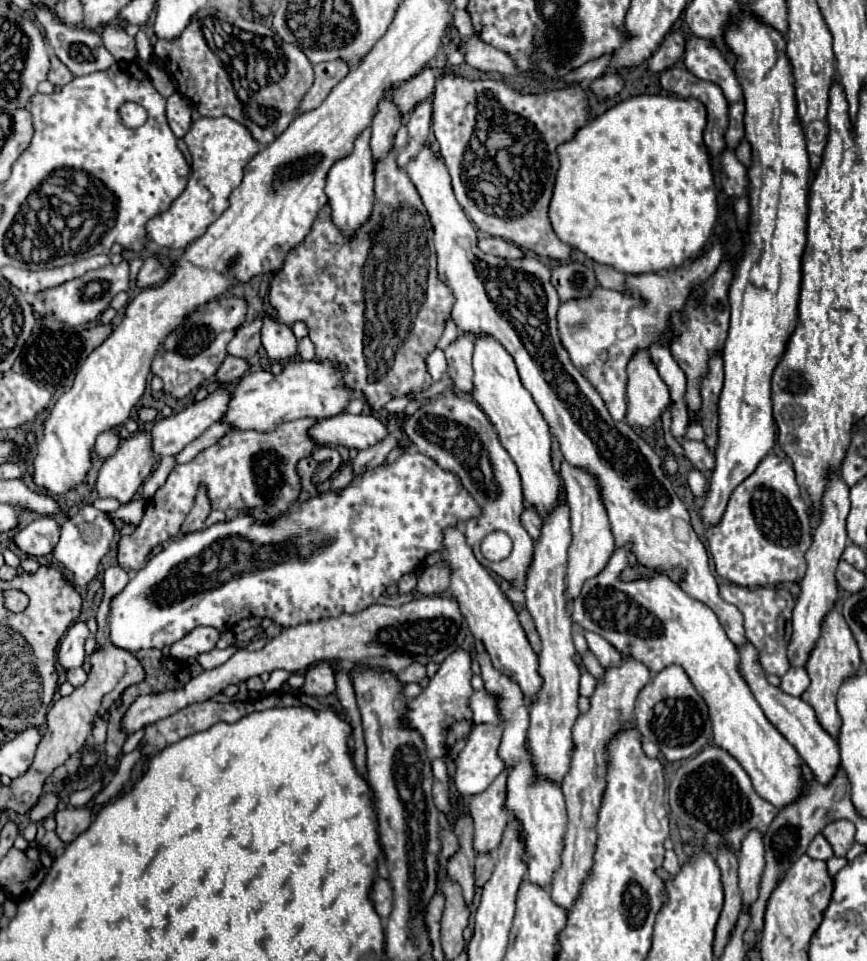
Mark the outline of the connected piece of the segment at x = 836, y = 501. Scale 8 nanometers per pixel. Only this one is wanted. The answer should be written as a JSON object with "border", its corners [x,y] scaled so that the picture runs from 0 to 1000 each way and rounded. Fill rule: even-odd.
{"border":[[[958,493],[956,508],[952,510],[952,516],[949,516],[947,541],[938,556],[938,566],[931,572],[931,595],[922,608],[924,618],[915,635],[915,660],[908,672],[908,685],[912,693],[931,691],[931,681],[935,681],[935,672],[940,672],[940,668],[945,666],[945,647],[949,647],[949,639],[954,639],[954,635],[958,635],[958,631],[963,631],[965,626],[968,614],[963,606],[963,593],[965,593],[970,574],[977,568],[977,552],[975,552],[977,535],[979,535],[979,506],[970,497]]]}

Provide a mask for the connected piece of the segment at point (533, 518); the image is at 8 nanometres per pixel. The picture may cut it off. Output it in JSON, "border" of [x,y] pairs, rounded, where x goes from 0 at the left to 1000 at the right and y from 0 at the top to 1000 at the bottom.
{"border":[[[608,527],[606,533],[601,535],[601,543],[603,543],[606,552],[610,554],[610,558],[612,558],[615,562],[622,560],[622,547],[626,547],[626,541],[619,537],[619,533],[617,533],[612,527]]]}

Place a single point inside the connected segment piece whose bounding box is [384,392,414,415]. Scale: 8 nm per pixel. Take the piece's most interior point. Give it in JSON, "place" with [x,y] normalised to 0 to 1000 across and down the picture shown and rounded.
{"place":[457,422]}

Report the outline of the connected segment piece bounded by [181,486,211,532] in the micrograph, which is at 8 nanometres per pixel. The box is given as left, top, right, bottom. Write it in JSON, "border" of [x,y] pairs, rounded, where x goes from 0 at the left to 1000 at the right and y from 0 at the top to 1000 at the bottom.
{"border":[[[230,506],[230,512],[225,516],[225,524],[220,529],[220,533],[216,535],[211,547],[209,547],[209,554],[225,554],[225,552],[232,552],[236,547],[236,541],[243,533],[243,522],[239,518],[239,508],[236,506]]]}

